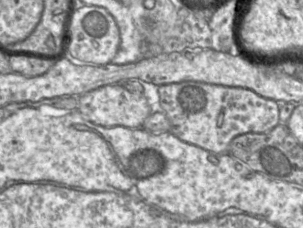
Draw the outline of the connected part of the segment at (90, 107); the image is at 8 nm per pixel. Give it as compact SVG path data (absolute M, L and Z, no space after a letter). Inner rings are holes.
M120 84L102 86L78 97L78 111L90 122L103 127L142 128L151 114L144 94L134 94Z

